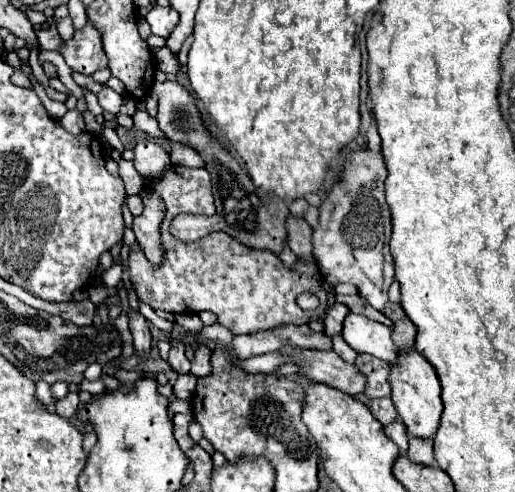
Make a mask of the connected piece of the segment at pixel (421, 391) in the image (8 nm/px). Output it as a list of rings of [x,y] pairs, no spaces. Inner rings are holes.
[[[416,348],[398,350],[396,362],[390,364],[388,382],[392,388],[390,398],[398,410],[398,418],[406,424],[408,432],[420,438],[432,438],[438,430],[444,406],[440,400],[440,380],[430,362],[424,360],[424,356]]]

